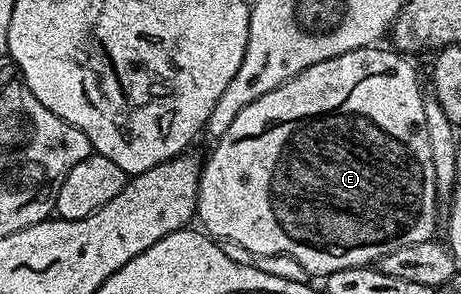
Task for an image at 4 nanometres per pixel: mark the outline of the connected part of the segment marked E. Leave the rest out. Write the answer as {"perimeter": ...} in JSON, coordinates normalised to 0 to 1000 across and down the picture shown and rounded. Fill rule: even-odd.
{"perimeter":[[[826,153],[781,160],[761,180],[692,207],[664,241],[653,241],[638,269],[625,269],[518,371],[492,452],[484,452],[484,466],[460,490],[462,517],[453,544],[443,544],[436,626],[427,646],[425,741],[436,741],[434,769],[464,816],[490,830],[516,827],[527,850],[549,867],[620,867],[638,881],[666,932],[703,942],[735,915],[816,901],[831,874],[839,874],[839,861],[874,847],[874,833],[900,833],[909,820],[941,810],[952,694],[944,561],[935,548],[935,480],[926,473],[926,412],[918,398],[922,323],[905,272],[902,235],[879,204],[885,197],[859,170],[833,173],[831,163]]]}

